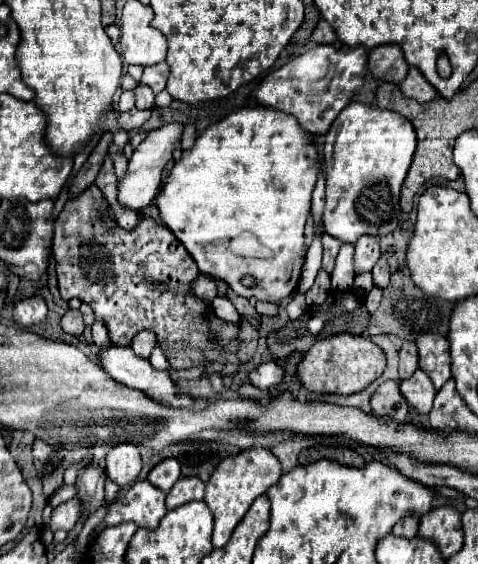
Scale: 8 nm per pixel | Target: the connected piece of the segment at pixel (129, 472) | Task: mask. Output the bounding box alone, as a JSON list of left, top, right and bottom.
[106,444,142,486]

